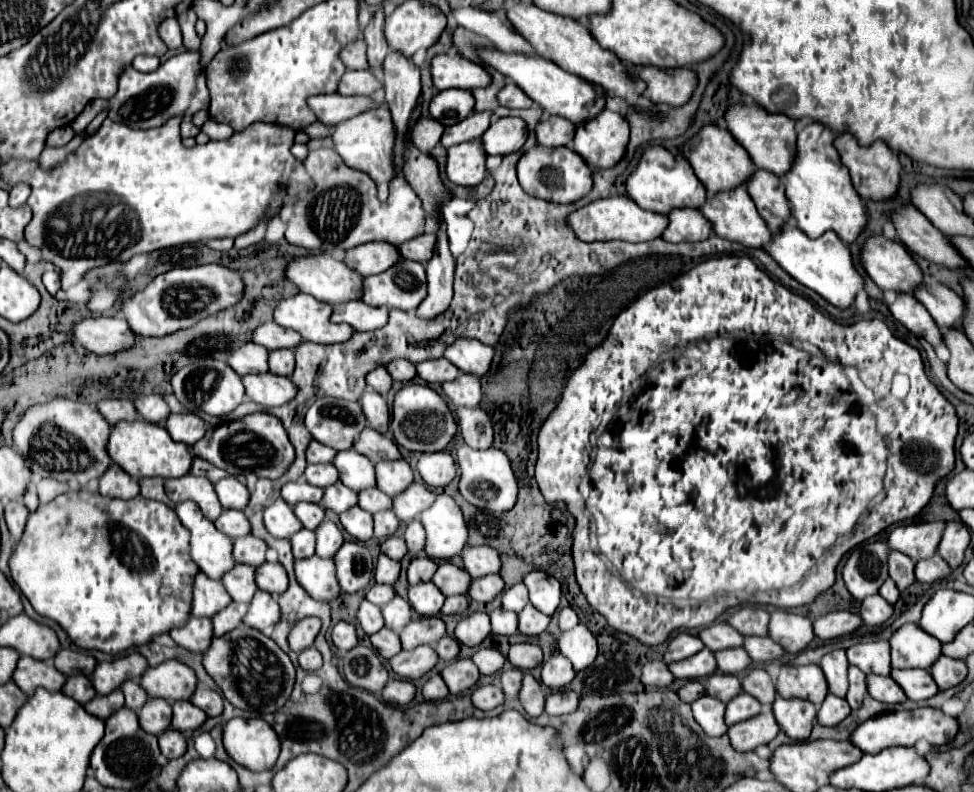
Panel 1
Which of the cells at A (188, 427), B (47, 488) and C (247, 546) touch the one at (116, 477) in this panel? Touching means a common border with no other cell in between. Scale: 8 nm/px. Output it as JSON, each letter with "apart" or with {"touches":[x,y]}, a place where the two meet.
{"A":"apart","B":"apart","C":"apart"}

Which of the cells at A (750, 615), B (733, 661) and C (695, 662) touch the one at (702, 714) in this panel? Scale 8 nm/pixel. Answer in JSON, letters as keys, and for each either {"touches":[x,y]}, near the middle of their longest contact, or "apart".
{"A":"apart","B":"apart","C":"apart"}

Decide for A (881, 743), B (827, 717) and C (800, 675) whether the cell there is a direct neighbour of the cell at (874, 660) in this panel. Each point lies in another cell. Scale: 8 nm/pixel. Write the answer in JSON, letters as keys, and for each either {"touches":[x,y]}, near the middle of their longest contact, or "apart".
{"A":"apart","B":"apart","C":"apart"}

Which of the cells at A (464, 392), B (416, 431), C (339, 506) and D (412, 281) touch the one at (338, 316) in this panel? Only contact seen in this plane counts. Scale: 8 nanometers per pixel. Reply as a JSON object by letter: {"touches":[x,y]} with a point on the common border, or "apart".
{"A":"apart","B":"apart","C":"apart","D":{"touches":[374,306]}}

